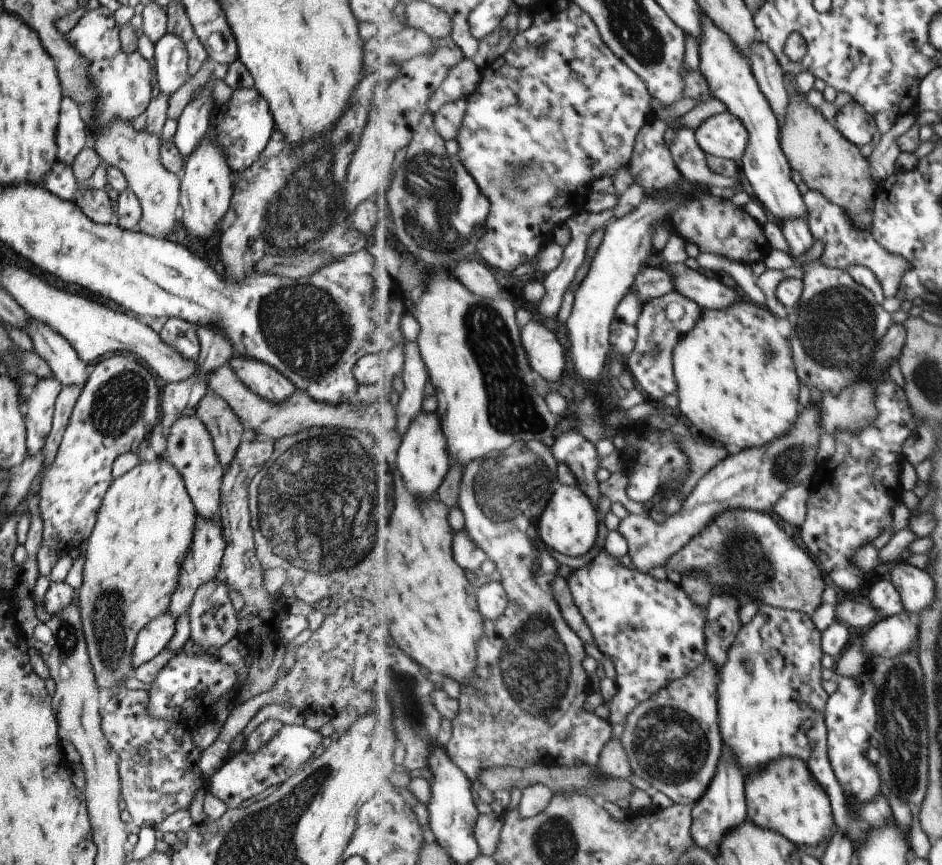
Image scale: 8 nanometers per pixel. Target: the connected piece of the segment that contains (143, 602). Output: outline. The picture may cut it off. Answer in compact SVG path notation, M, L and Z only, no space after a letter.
M165 457L137 464L119 478L112 479L96 512L94 527L88 536L82 581L77 590L88 659L99 690L121 692L123 681L132 675L132 648L137 633L152 618L168 610L176 587L178 568L189 548L196 510L187 496L179 473Z

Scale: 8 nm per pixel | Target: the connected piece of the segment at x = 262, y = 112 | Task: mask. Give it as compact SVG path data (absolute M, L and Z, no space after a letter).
M255 87L233 91L231 99L224 105L223 112L223 122L219 126L212 126L207 135L213 137L222 148L231 172L242 171L251 165L265 148L271 131L275 129L273 117L265 99Z

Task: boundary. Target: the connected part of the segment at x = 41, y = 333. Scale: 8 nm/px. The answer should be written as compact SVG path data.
M31 318L26 322L24 331L31 340L32 350L47 363L52 376L62 386L83 386L87 364L78 359L66 338L48 324Z

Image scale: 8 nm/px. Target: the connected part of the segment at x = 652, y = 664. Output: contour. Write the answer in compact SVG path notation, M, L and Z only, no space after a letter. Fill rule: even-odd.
M604 546L587 565L567 573L576 605L585 617L600 652L611 659L616 670L617 694L605 704L610 708L609 722L623 725L638 704L649 700L669 683L682 679L700 667L708 658L706 623L708 606L699 605L681 588L678 578L656 580L635 567L627 568Z

